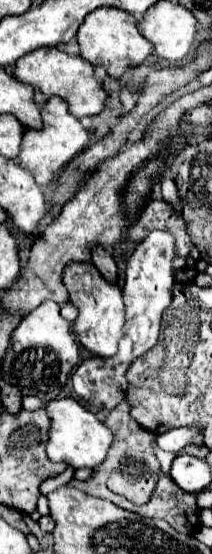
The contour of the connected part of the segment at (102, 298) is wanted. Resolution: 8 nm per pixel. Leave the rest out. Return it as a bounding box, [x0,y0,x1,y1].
[63,262,125,358]

